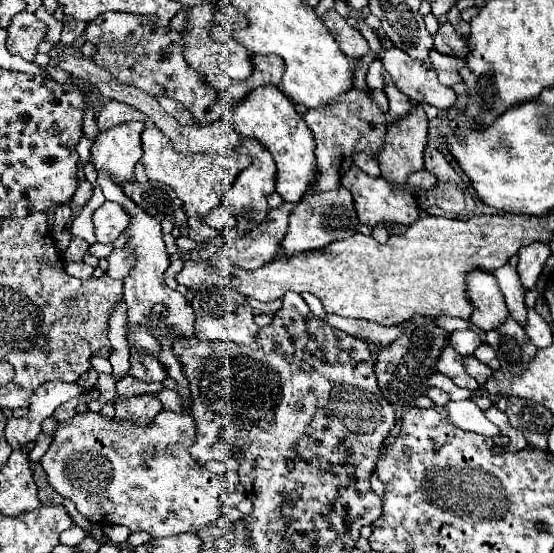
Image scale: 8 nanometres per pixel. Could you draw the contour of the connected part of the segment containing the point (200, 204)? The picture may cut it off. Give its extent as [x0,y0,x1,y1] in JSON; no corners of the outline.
[141,124,251,242]

